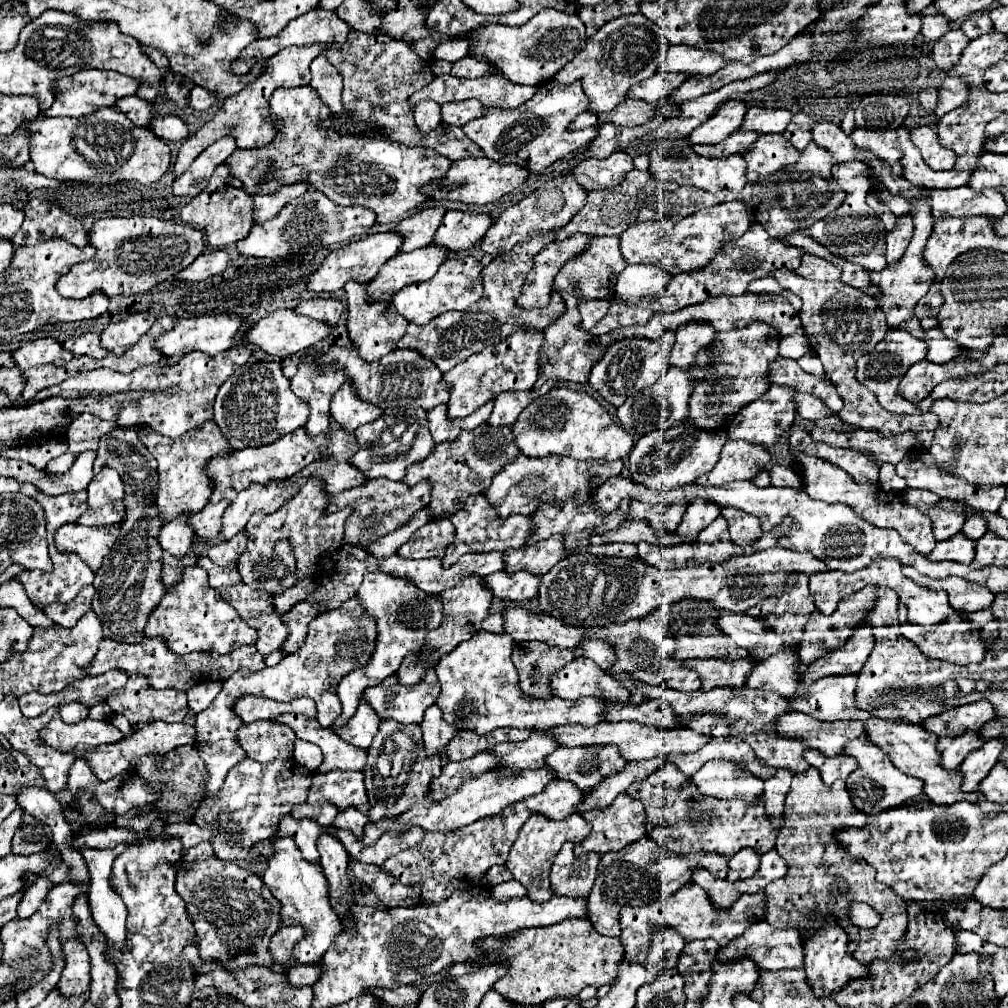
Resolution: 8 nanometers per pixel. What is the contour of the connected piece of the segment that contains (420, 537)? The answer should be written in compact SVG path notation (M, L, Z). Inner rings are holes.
M435 520L429 522L425 526L421 526L401 548L399 548L399 556L401 558L443 558L445 550L455 542L455 530L453 524L449 520Z

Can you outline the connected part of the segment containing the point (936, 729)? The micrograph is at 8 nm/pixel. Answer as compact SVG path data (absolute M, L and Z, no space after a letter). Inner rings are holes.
M975 702L951 708L939 716L931 716L923 722L923 728L935 736L961 736L965 732L979 732L985 722L995 716L989 702Z

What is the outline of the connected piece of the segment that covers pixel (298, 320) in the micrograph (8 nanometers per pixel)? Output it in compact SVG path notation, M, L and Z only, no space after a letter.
M277 310L277 312L269 314L267 318L259 320L257 324L253 324L253 326L245 332L243 342L259 346L265 354L273 354L273 356L285 358L285 356L293 356L293 354L299 354L299 352L307 350L307 348L313 346L315 342L319 342L319 340L323 340L325 336L329 336L329 332L331 332L331 326L329 326L329 324L323 324L323 322L319 322L319 320L313 320L313 318L299 316L299 314L295 314L293 310Z

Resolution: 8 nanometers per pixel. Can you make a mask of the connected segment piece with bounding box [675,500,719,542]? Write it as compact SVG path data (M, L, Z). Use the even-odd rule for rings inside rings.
M695 500L687 506L687 512L683 514L683 520L675 532L683 538L689 538L689 542L695 542L699 532L705 530L717 516L719 516L717 504L711 504L707 500Z

